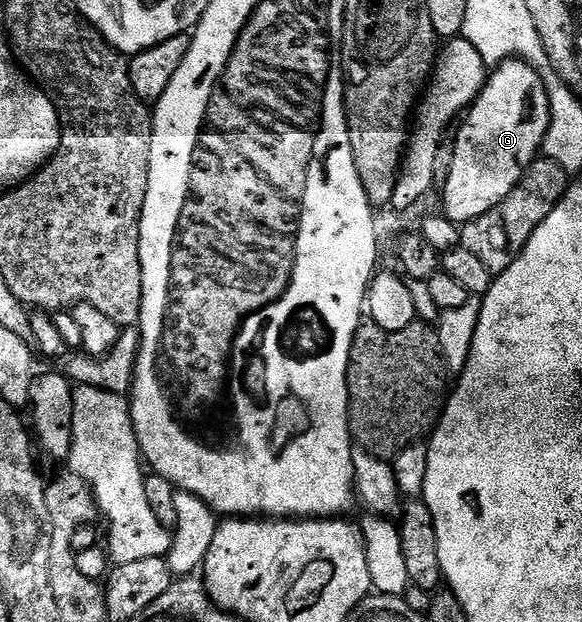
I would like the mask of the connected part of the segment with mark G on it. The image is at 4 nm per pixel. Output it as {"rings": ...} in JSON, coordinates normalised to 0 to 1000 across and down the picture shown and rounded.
{"rings":[[[871,95],[840,116],[828,148],[814,161],[799,191],[801,199],[787,211],[787,232],[780,236],[780,257],[773,262],[766,296],[759,301],[758,338],[768,352],[789,362],[847,339],[897,289],[904,270],[926,254],[931,228],[945,206],[945,158],[938,148],[938,132],[911,103],[895,95]]]}

